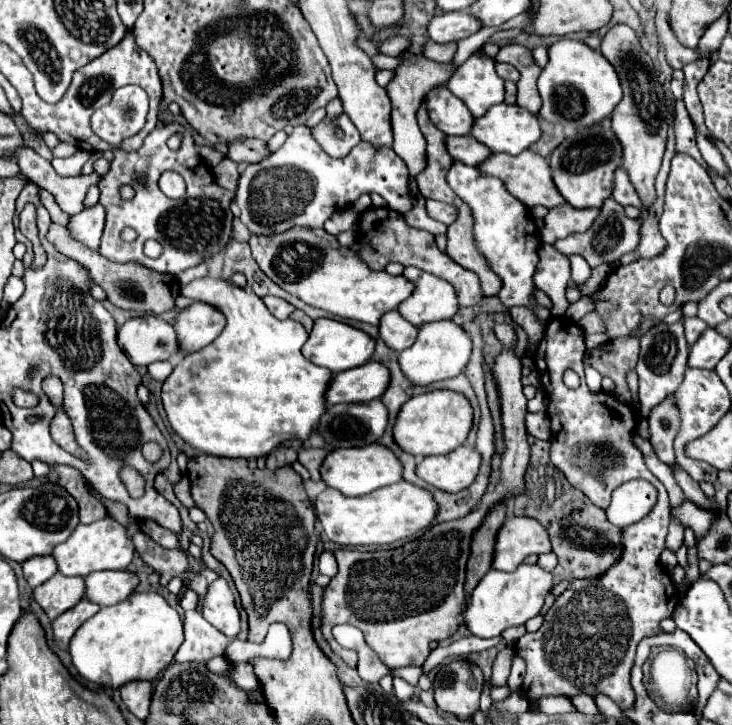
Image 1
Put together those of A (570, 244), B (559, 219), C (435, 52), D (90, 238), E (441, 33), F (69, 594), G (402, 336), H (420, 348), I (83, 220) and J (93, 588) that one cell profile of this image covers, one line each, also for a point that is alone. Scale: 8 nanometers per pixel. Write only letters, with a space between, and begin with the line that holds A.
A
B
C
D I
E
F
G
H
J

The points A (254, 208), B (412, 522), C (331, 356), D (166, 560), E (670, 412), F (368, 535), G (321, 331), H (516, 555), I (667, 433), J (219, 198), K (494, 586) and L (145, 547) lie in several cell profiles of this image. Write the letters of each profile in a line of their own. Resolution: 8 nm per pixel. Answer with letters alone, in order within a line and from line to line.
A
B F
C G
D L
E I
H
J
K

